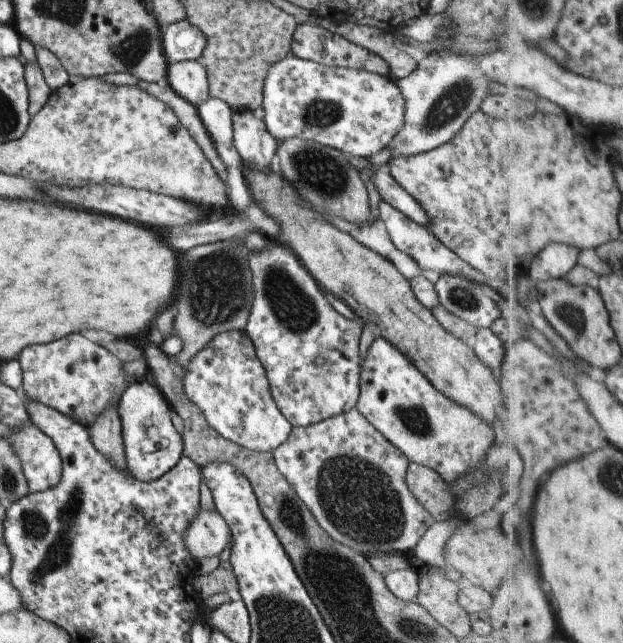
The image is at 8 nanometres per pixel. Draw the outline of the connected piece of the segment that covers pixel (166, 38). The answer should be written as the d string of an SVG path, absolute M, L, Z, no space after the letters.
M182 19L162 28L161 50L166 62L198 60L205 48L205 36Z

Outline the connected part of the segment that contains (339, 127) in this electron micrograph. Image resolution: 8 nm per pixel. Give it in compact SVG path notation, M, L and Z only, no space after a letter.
M288 53L267 68L258 113L265 130L278 143L296 137L366 159L395 137L403 124L403 104L396 80L389 75L325 67Z

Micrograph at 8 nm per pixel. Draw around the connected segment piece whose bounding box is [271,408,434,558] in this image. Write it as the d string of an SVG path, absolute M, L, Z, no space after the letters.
M355 408L306 428L292 427L289 436L271 454L277 471L293 488L319 527L333 540L365 558L414 550L418 540L434 522L407 489L405 472L408 460Z

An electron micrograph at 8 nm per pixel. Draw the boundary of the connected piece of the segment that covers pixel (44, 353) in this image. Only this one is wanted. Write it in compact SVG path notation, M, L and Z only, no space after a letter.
M69 334L49 344L31 344L20 351L16 360L21 366L21 393L25 398L60 411L85 428L107 406L118 404L129 383L138 382L138 379L126 377L122 363L113 354L81 334Z

